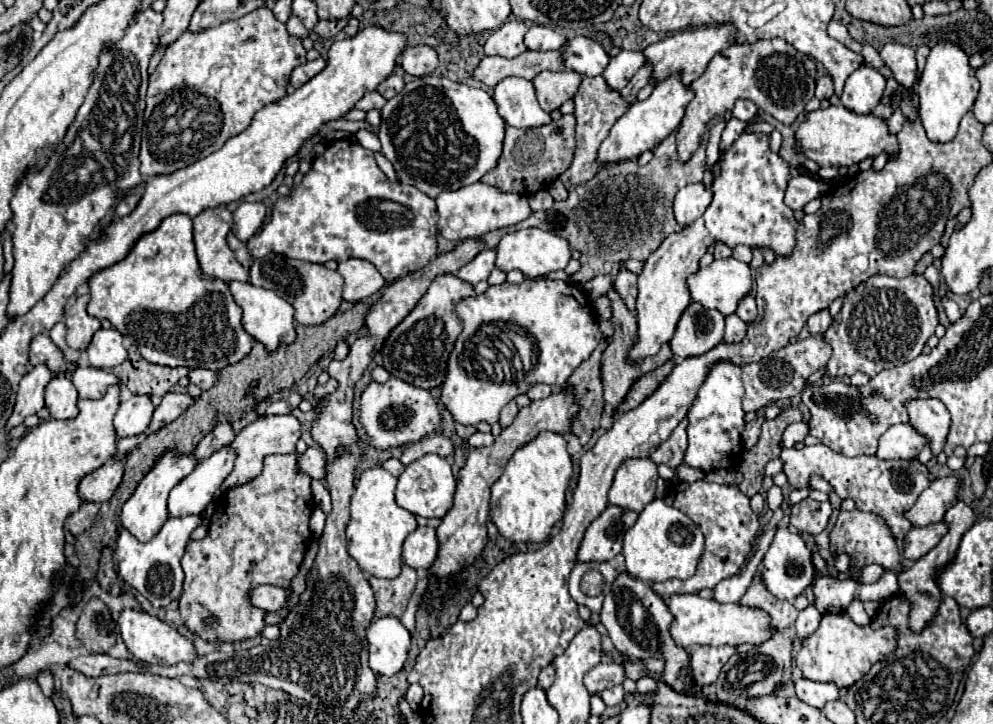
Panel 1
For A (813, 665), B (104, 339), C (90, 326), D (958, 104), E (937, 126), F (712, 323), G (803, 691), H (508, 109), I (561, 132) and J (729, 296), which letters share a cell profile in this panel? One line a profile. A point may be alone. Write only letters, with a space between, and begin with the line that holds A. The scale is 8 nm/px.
A
B
C
D E
F
G
H
I
J

